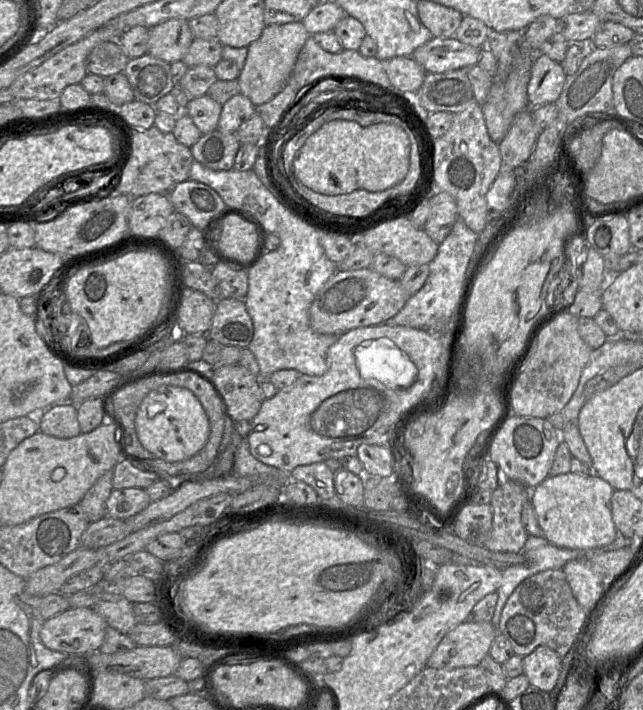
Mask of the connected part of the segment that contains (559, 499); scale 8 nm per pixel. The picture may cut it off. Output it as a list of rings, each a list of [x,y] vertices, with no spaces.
[[[568,472],[556,476],[548,476],[530,492],[530,502],[536,517],[549,543],[570,549],[599,548],[610,544],[618,534],[611,514],[611,496],[614,488],[600,476]]]

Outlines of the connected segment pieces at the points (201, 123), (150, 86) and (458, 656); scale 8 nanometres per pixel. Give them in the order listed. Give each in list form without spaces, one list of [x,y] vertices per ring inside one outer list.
[[[208,94],[190,98],[187,106],[182,108],[193,120],[202,134],[218,128],[222,105]]]
[[[149,53],[129,59],[123,73],[132,88],[134,99],[150,105],[174,87],[170,64]]]
[[[464,621],[442,638],[430,656],[427,667],[453,669],[478,666],[489,654],[496,635],[497,629],[491,621]]]

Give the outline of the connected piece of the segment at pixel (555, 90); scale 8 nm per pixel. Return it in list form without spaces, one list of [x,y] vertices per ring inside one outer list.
[[[536,53],[527,87],[530,107],[555,103],[564,87],[567,75],[560,63],[547,55]]]

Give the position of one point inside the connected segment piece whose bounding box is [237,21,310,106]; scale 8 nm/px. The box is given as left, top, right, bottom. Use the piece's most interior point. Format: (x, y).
(270, 59)

